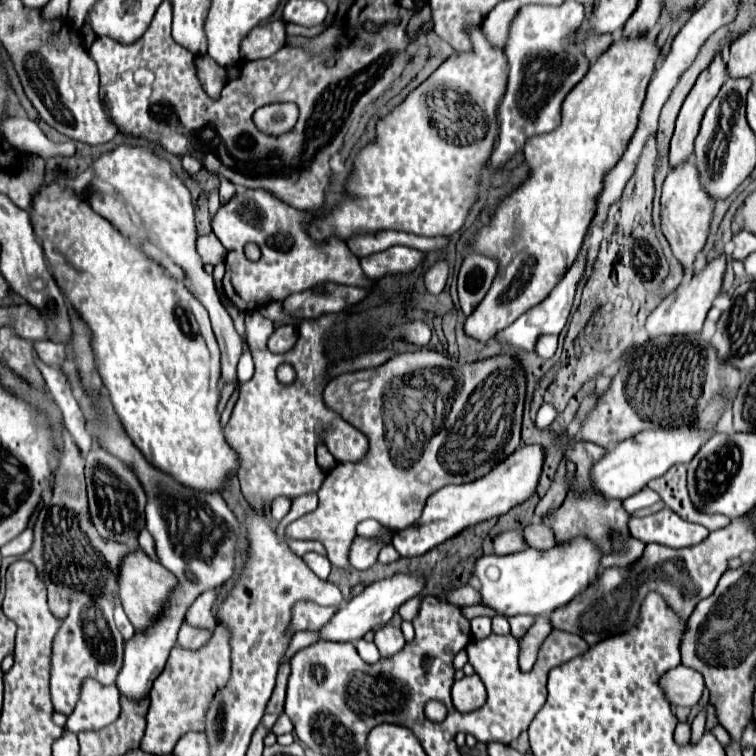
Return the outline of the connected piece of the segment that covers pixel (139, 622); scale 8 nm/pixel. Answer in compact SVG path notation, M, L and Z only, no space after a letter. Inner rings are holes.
M143 550L129 554L123 562L125 564L121 568L121 578L119 578L119 598L121 598L125 614L127 614L129 622L133 624L135 632L145 632L167 610L169 598L175 592L177 580L167 568L163 568L159 562L151 560Z

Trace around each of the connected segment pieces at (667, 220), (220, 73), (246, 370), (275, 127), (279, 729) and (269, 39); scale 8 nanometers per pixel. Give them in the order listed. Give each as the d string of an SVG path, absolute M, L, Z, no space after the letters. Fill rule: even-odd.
M687 160L681 166L669 170L661 194L661 228L667 242L671 244L675 258L681 262L685 270L693 266L697 254L703 250L707 242L709 226L713 220L713 208L715 208L715 200L701 186L699 170L693 160Z
M208 55L197 56L195 62L197 66L197 77L201 80L205 92L207 92L209 96L219 98L219 94L221 94L226 84L225 69L219 66Z
M243 352L241 360L239 360L239 364L237 364L237 378L239 378L239 382L243 384L243 382L247 382L251 376L253 376L253 358L251 358L249 352Z
M269 104L253 114L255 124L267 134L283 134L297 122L299 110L295 104Z
M281 714L281 716L277 718L275 726L273 726L273 734L281 736L281 734L285 734L285 732L293 732L293 724L291 724L291 720L289 720L287 714Z
M267 22L251 30L251 36L241 44L243 60L263 60L285 46L285 22Z

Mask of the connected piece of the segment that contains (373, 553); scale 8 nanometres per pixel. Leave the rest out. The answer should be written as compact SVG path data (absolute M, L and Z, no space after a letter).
M355 538L353 546L351 546L351 566L357 570L367 570L377 562L377 554L381 552L385 544L377 542L375 538Z

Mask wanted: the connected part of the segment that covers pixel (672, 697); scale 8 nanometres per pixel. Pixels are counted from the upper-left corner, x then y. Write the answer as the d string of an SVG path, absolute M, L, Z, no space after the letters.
M683 664L663 674L663 690L671 704L675 706L695 706L701 700L701 694L705 690L703 676L697 670L691 670Z

